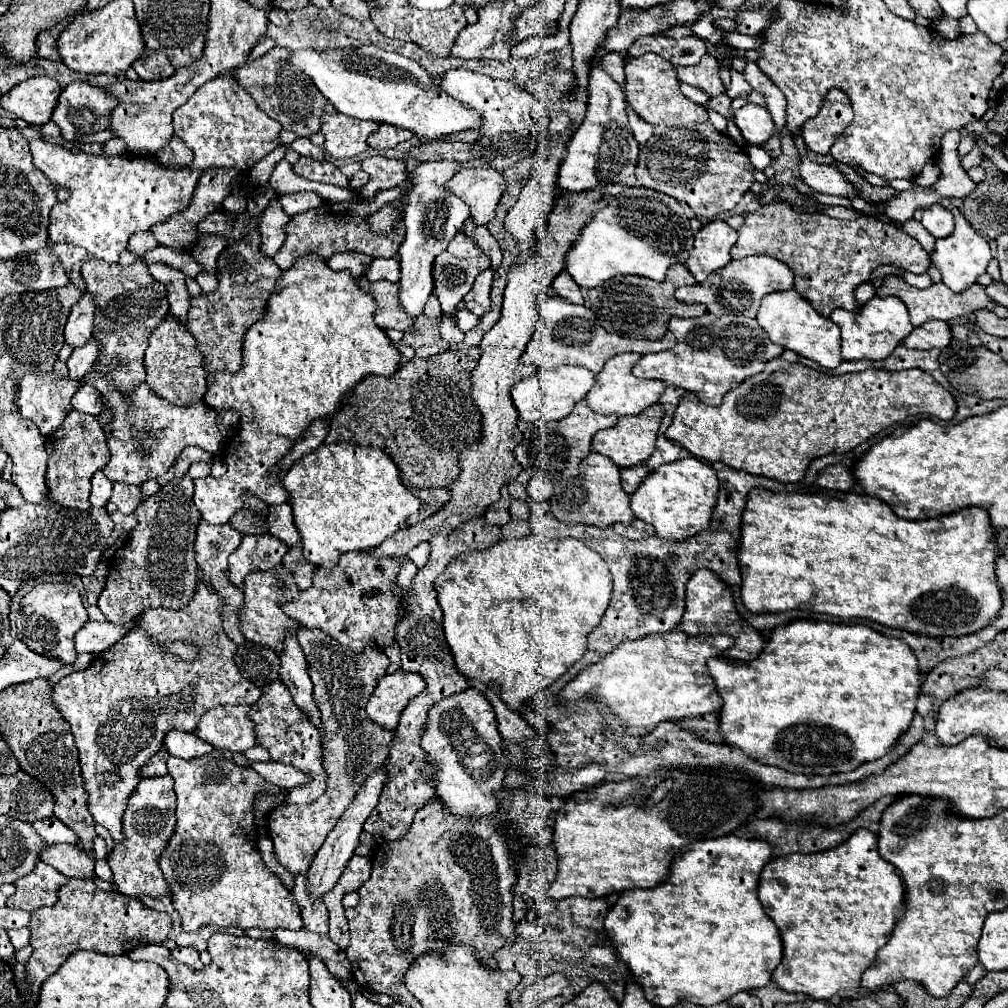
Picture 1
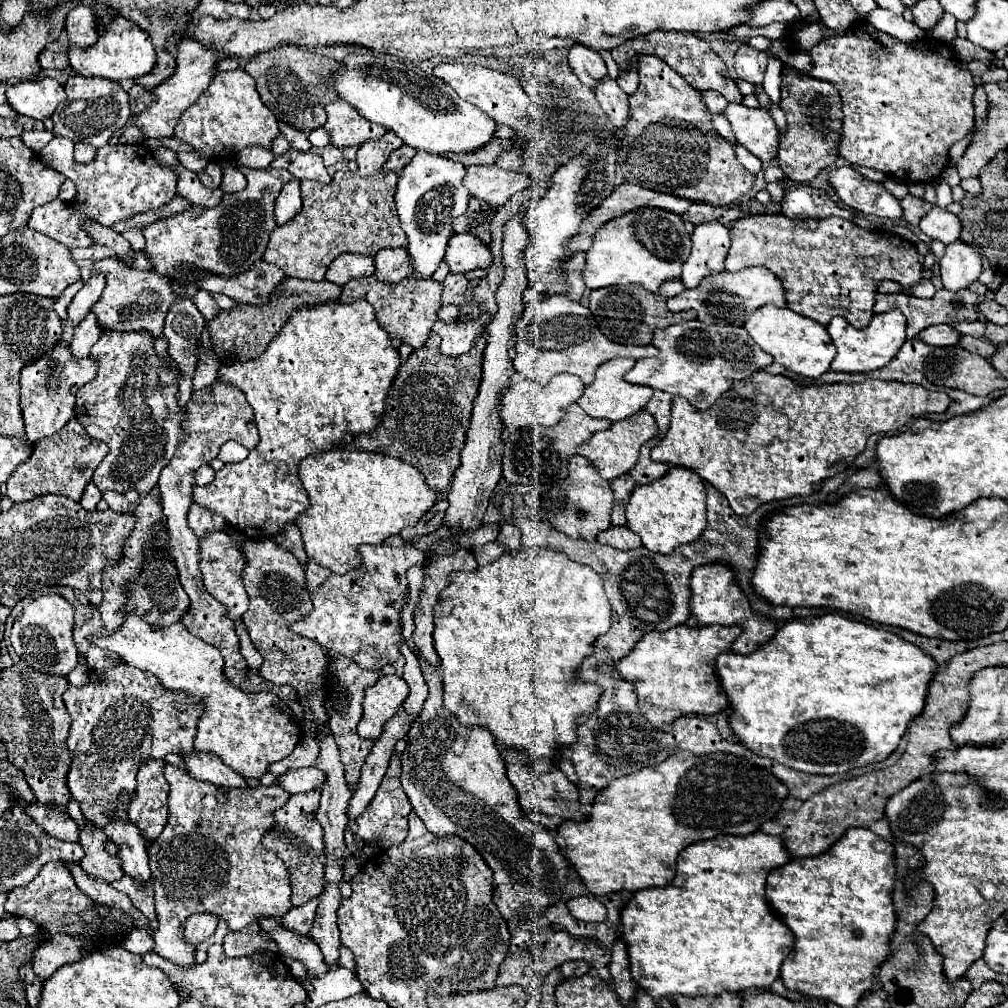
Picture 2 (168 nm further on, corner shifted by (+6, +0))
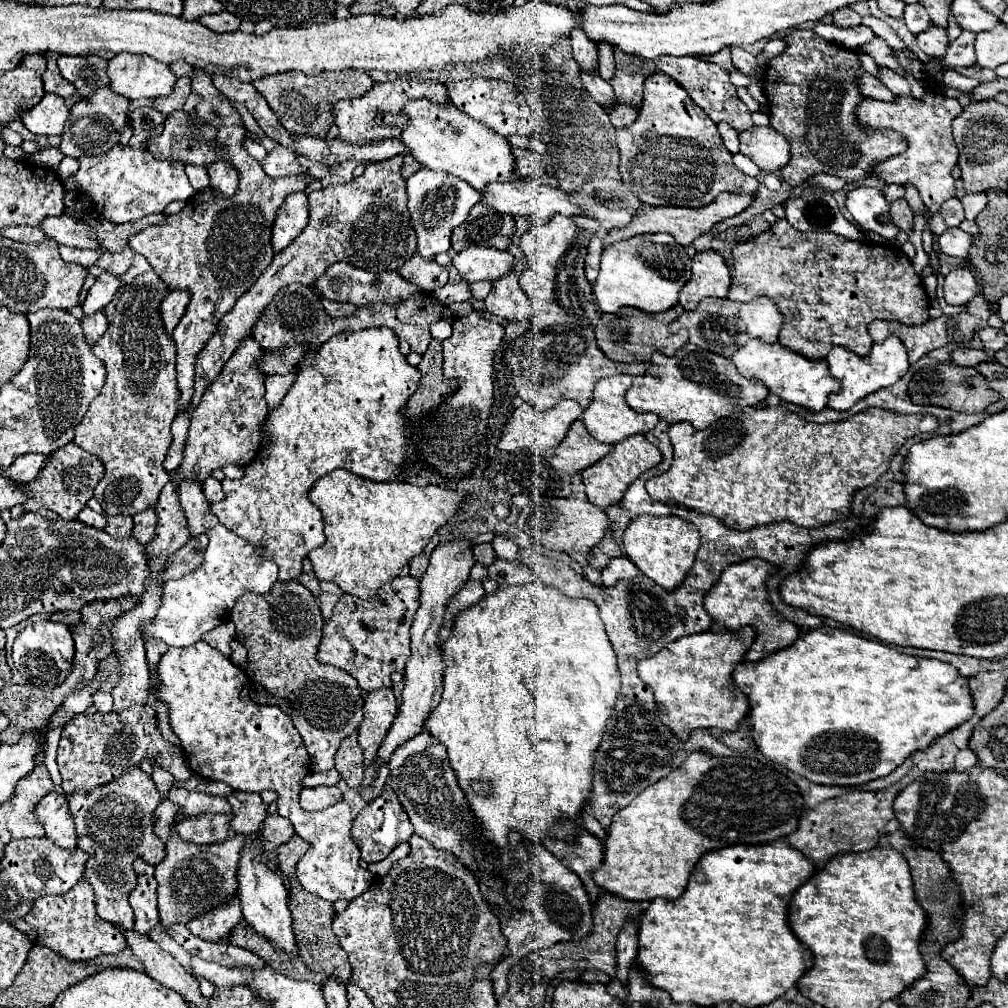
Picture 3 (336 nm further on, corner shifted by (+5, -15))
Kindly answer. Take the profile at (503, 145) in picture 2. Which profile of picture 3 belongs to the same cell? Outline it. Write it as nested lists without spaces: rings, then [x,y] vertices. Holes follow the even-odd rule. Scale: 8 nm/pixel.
[[[516,148],[514,158],[516,158],[516,172],[524,178],[528,178],[528,176],[536,178],[546,172],[546,166],[544,166],[542,158],[538,156],[538,152],[532,152],[528,148]]]

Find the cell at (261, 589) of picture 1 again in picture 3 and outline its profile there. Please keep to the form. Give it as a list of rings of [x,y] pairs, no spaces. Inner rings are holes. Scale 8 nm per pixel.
[[[276,582],[266,596],[242,596],[230,614],[230,622],[236,626],[236,640],[248,650],[248,670],[254,672],[254,682],[262,684],[272,696],[290,702],[291,719],[308,748],[312,768],[316,772],[334,768],[340,742],[364,718],[364,696],[348,672],[316,660],[324,636],[318,600],[314,602],[312,592],[300,582]]]

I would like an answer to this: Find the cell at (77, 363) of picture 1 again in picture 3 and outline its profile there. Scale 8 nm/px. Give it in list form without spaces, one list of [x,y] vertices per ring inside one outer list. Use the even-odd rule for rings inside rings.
[[[104,310],[102,312],[96,312],[92,316],[84,316],[82,318],[82,328],[84,328],[84,334],[86,334],[86,340],[90,346],[96,344],[96,340],[106,332],[108,328],[108,320],[106,320],[106,314]]]

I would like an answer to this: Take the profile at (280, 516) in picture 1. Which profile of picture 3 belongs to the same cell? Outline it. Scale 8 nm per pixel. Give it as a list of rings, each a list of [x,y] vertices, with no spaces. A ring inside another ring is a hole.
[[[304,560],[304,568],[302,568],[302,576],[300,576],[300,584],[304,584],[316,598],[320,596],[320,582],[318,582],[318,578],[314,576],[314,570],[312,570],[310,560]]]

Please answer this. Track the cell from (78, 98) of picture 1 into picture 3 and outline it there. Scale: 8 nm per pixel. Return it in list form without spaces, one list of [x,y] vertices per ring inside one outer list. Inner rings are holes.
[[[102,88],[92,98],[80,100],[72,108],[70,118],[64,126],[62,146],[60,146],[62,154],[70,158],[80,158],[80,156],[100,156],[108,152],[120,140],[120,132],[128,122],[128,106],[130,100],[126,96],[118,96],[110,88]]]

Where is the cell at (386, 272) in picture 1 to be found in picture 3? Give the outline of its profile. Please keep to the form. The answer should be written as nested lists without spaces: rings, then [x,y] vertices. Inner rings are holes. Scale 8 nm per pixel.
[[[414,254],[398,274],[408,282],[420,286],[424,292],[434,292],[448,282],[448,268],[440,266],[434,260],[424,260],[420,254]]]

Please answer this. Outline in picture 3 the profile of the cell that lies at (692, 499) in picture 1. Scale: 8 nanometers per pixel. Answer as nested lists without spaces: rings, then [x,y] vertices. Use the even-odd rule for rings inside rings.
[[[638,516],[630,522],[630,526],[624,532],[624,552],[634,562],[634,566],[646,574],[650,580],[654,580],[658,586],[664,586],[664,590],[672,592],[682,582],[684,576],[692,570],[696,552],[700,548],[700,534],[698,530],[676,516]]]

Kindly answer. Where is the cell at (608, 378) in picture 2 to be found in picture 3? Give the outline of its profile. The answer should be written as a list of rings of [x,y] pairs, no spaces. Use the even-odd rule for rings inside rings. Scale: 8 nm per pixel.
[[[616,374],[610,378],[602,378],[596,388],[594,388],[594,400],[590,406],[584,410],[582,420],[586,430],[598,440],[606,444],[618,444],[620,440],[626,440],[632,434],[648,434],[656,424],[660,422],[656,414],[638,414],[626,404],[626,390],[632,384],[632,376],[626,374]]]

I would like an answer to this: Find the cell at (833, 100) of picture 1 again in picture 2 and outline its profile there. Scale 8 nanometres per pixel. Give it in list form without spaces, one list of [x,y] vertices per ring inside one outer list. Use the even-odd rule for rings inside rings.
[[[787,69],[783,73],[781,83],[781,109],[787,117],[787,133],[779,145],[779,167],[785,177],[797,183],[811,181],[821,169],[833,165],[837,161],[837,141],[841,135],[841,97],[835,87],[827,81],[819,81],[813,77],[805,77],[795,69]]]

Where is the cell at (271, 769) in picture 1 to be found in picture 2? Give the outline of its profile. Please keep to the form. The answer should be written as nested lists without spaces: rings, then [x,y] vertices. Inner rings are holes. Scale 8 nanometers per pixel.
[[[301,767],[301,769],[289,769],[287,773],[277,777],[277,783],[287,793],[303,793],[311,789],[319,789],[325,781],[325,773],[315,767]]]

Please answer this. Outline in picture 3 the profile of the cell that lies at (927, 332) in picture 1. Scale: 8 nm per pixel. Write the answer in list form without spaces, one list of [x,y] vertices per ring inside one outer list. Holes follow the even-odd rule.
[[[960,348],[952,352],[952,362],[958,366],[978,366],[982,362],[992,362],[994,358],[988,356],[984,350],[972,350],[972,348]]]

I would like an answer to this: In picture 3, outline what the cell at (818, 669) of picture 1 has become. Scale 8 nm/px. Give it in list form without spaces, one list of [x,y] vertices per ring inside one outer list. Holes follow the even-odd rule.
[[[828,626],[802,634],[792,646],[760,662],[738,664],[734,684],[750,700],[752,738],[758,750],[810,782],[828,786],[862,786],[894,772],[910,754],[928,748],[974,712],[968,680],[950,664],[908,656],[882,642]]]

